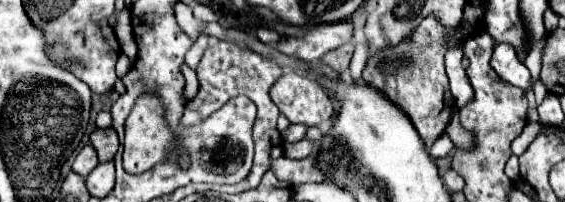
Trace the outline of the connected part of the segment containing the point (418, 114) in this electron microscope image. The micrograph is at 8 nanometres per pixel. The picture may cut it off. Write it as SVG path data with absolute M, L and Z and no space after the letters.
M433 16L425 18L421 26L413 32L411 40L375 52L367 60L361 78L363 84L373 86L405 112L405 116L413 122L417 134L421 136L425 148L431 148L431 144L435 144L435 140L445 132L455 110L443 64L443 56L449 46L443 40L445 34L447 30Z

